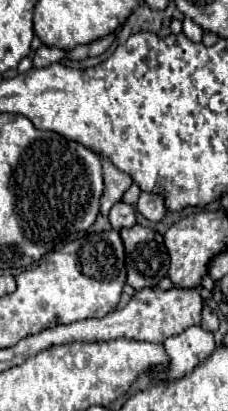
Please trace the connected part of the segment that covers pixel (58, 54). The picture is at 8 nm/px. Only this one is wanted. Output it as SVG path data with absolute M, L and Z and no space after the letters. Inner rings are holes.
M43 44L43 46L35 52L35 56L33 56L33 66L35 66L35 68L45 68L45 66L55 64L55 62L61 62L61 60L67 60L67 52L65 52L65 50Z

